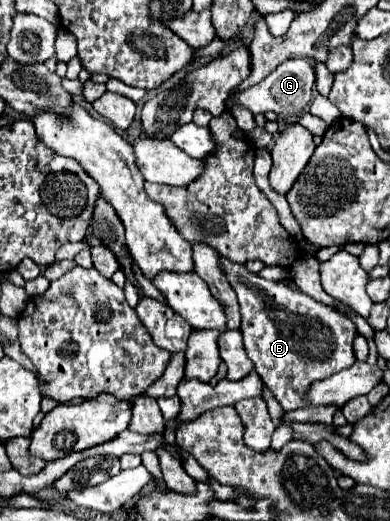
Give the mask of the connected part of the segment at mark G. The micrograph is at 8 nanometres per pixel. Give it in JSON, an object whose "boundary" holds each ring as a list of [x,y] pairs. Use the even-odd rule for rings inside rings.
{"boundary":[[[289,58],[283,64],[279,64],[265,80],[249,88],[247,92],[241,92],[235,96],[239,104],[249,108],[253,114],[263,112],[275,112],[281,116],[299,116],[311,102],[311,88],[315,82],[315,70],[307,58]]]}

